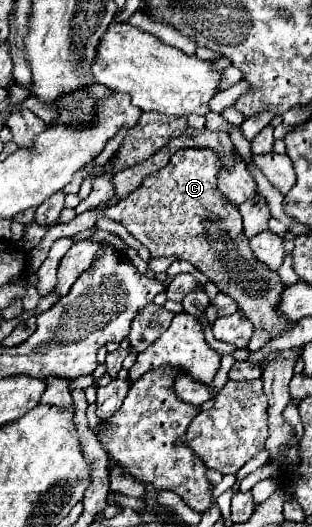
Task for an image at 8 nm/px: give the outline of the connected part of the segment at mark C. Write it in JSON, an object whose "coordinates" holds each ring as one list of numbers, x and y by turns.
{"coordinates":[[179,149,161,171,145,177,141,185,117,205,85,211,65,225,59,223,49,227,43,241,27,255,29,271,35,273,41,267,55,239,77,235,93,227,97,217,103,215,125,225,127,231,143,247,147,247,153,257,175,255,177,259,189,261,203,275,207,275,221,293,233,297,239,303,239,309,253,321,257,329,263,327,271,331,271,335,281,333,283,329,293,325,275,313,283,283,277,273,255,261,249,249,249,239,243,235,239,209,229,201,225,193,219,191,217,179,221,169,223,165,213,149]]}

